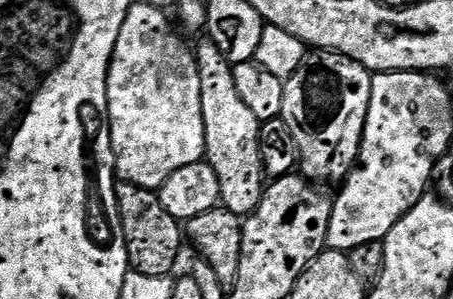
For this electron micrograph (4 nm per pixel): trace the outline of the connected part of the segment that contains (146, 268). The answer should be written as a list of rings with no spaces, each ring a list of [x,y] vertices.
[[[123,181],[116,183],[117,207],[123,228],[123,240],[129,257],[132,273],[143,276],[169,276],[177,266],[177,257],[181,254],[183,226],[167,208],[163,208],[158,191],[139,188],[135,184]]]

